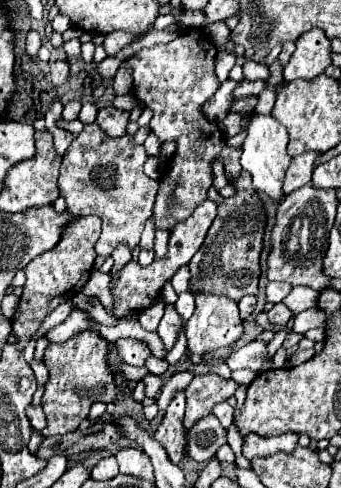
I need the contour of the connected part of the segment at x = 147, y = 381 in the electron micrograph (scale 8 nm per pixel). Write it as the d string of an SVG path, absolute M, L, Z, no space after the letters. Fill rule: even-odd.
M149 374L142 381L145 385L145 396L156 398L163 386L162 378L157 375Z

